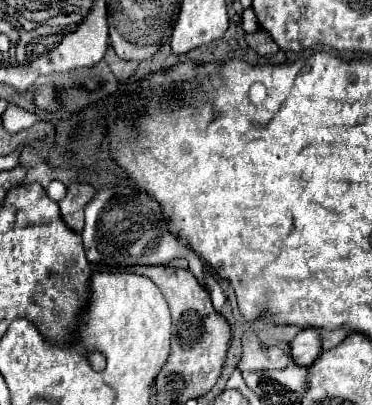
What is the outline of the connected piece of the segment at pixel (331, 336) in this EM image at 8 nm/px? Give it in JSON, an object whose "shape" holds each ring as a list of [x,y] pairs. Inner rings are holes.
{"shape":[[[337,327],[333,331],[323,331],[323,347],[331,349],[331,347],[339,345],[347,335],[349,335],[349,331],[345,327]]]}

